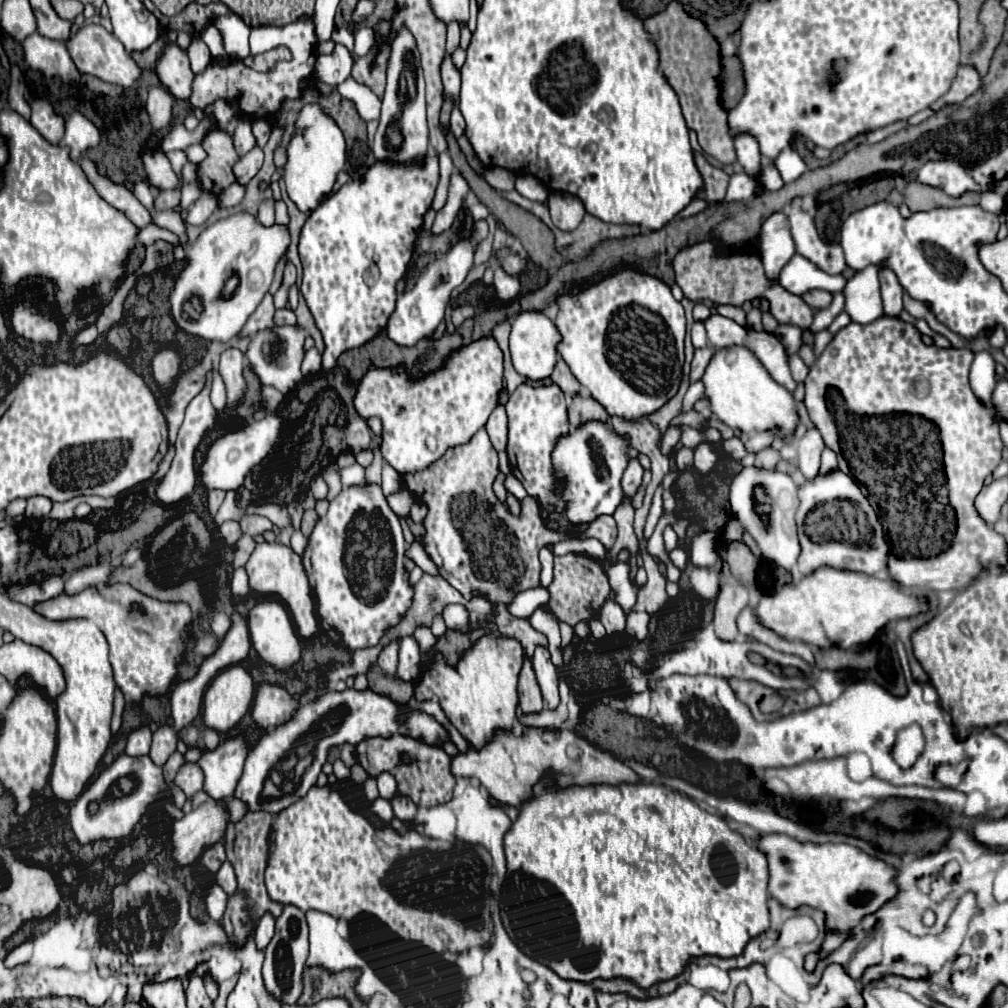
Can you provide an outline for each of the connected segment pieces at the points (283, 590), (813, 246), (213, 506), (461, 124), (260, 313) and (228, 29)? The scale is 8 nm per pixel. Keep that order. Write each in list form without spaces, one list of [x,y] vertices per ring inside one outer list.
[[[258,543],[256,549],[252,551],[250,559],[244,565],[246,573],[248,573],[248,585],[252,591],[258,593],[276,593],[284,599],[284,603],[290,607],[294,623],[298,625],[298,633],[304,639],[310,639],[316,629],[318,629],[318,621],[316,621],[316,613],[314,613],[314,599],[312,599],[312,591],[310,591],[310,583],[308,577],[304,573],[304,565],[300,555],[296,555],[290,547],[280,545],[280,543]]]
[[[794,199],[790,203],[788,221],[790,221],[790,233],[796,243],[796,251],[804,255],[808,261],[812,261],[818,269],[822,269],[828,275],[838,275],[844,271],[846,261],[840,245],[828,245],[820,239],[814,221],[804,211],[802,199]]]
[[[212,489],[212,491],[208,493],[208,511],[210,511],[212,515],[216,515],[216,511],[218,511],[218,507],[220,507],[222,501],[224,501],[222,489]]]
[[[457,106],[455,107],[450,115],[450,130],[453,132],[454,136],[458,138],[464,134],[466,123],[459,108],[457,108]]]
[[[268,293],[268,295],[264,295],[264,299],[262,299],[262,303],[258,305],[258,309],[250,315],[250,319],[246,321],[246,325],[242,327],[242,331],[240,331],[240,339],[244,339],[244,337],[252,337],[252,335],[256,335],[258,331],[262,331],[262,329],[272,329],[274,327],[274,321],[272,321],[272,317],[274,317],[274,305],[272,305],[272,295]]]
[[[228,15],[228,17],[218,17],[214,21],[214,25],[220,29],[222,37],[224,37],[224,47],[226,53],[236,59],[242,61],[250,55],[250,45],[248,45],[248,35],[250,35],[250,27],[238,17],[238,15]]]

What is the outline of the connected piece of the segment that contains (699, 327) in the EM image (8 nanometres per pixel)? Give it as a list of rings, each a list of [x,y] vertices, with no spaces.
[[[696,321],[694,325],[692,325],[692,345],[696,347],[696,349],[700,349],[700,347],[706,347],[706,343],[708,343],[708,337],[706,337],[706,329],[704,329],[704,323],[702,321]]]

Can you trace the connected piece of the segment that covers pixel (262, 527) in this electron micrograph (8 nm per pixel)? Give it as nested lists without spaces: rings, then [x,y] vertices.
[[[248,515],[248,517],[244,517],[244,519],[240,521],[240,525],[242,525],[242,533],[248,533],[248,535],[252,535],[252,537],[256,537],[256,535],[272,529],[272,521],[268,521],[266,517],[258,517],[258,515]]]

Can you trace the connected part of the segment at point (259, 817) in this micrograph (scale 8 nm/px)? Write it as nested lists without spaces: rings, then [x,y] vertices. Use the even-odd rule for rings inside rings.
[[[254,811],[248,813],[242,821],[230,823],[224,833],[224,849],[228,855],[228,861],[233,865],[238,889],[229,897],[226,911],[220,925],[224,927],[230,941],[236,943],[236,947],[242,947],[250,935],[250,931],[256,927],[256,911],[260,913],[272,913],[278,917],[282,913],[282,905],[276,901],[270,901],[264,885],[264,869],[268,861],[268,837],[272,827],[272,815],[266,811]],[[254,909],[254,911],[252,911]]]

